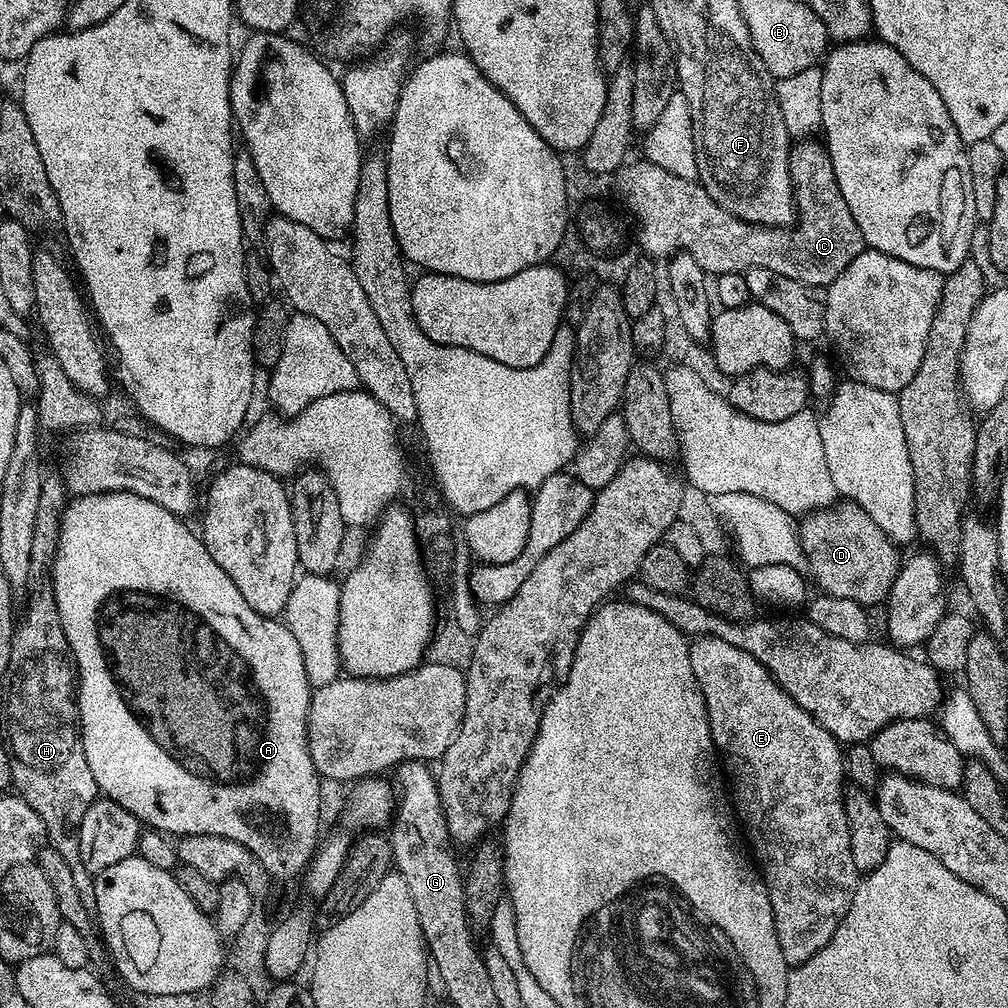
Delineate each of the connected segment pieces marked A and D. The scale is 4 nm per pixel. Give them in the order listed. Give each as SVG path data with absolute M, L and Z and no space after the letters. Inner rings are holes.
M98 492L89 496L76 496L69 499L64 505L64 513L60 517L60 537L50 575L52 593L58 608L58 618L62 622L66 642L72 651L74 671L78 677L78 727L80 741L86 754L86 762L90 762L90 774L94 774L97 789L107 799L122 806L130 814L134 814L141 825L147 826L149 829L167 834L172 838L193 836L194 834L214 834L215 836L234 838L234 842L246 846L246 850L252 854L253 861L261 869L264 869L268 864L274 866L274 864L284 864L284 862L288 866L301 864L305 869L318 847L316 835L320 832L320 784L322 785L322 777L317 772L308 753L308 704L312 701L313 689L306 678L305 667L302 666L302 650L298 650L298 641L294 639L294 634L290 634L287 624L271 616L258 614L252 609L250 602L246 602L246 598L242 598L238 586L234 586L230 574L226 574L226 570L222 570L222 566L218 566L218 562L214 562L214 558L210 558L210 550L206 550L203 539L197 533L195 536L184 523L185 521L181 517L162 506L158 506L158 502L150 502L150 498L142 498L138 494L130 494L129 492Z
M836 502L831 507L809 511L799 521L798 535L807 571L810 576L812 571L813 578L820 583L821 593L850 598L865 606L887 601L894 578L900 573L901 549L862 506Z

